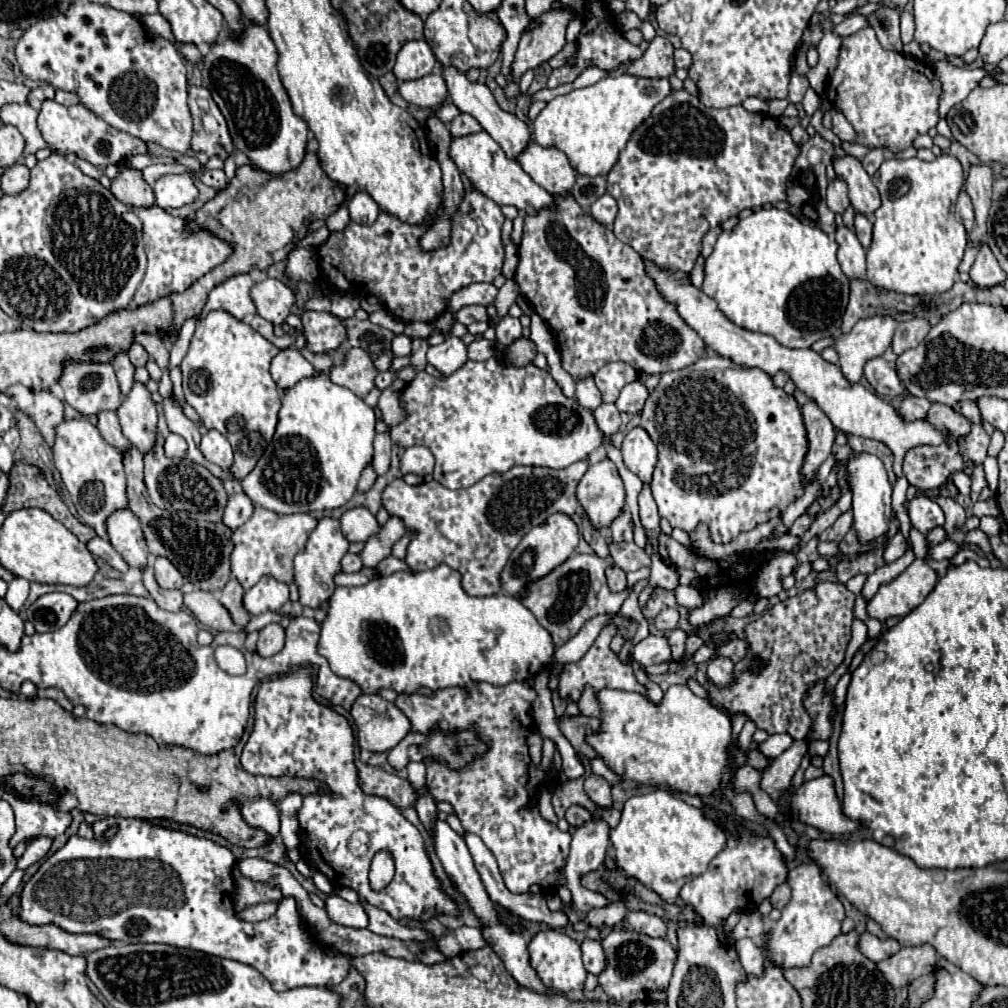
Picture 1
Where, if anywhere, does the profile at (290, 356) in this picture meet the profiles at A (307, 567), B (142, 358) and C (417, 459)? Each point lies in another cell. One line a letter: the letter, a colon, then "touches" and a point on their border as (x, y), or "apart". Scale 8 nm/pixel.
A: apart
B: apart
C: apart

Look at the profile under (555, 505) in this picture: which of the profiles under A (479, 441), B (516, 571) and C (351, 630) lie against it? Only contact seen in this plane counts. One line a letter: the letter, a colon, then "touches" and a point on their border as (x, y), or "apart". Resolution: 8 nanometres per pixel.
A: touches (505, 472)
B: touches (521, 540)
C: touches (460, 580)

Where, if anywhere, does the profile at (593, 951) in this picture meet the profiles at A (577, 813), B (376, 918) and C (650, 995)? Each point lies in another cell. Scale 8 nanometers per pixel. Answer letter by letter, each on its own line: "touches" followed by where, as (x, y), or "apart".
A: apart
B: apart
C: touches (604, 957)

